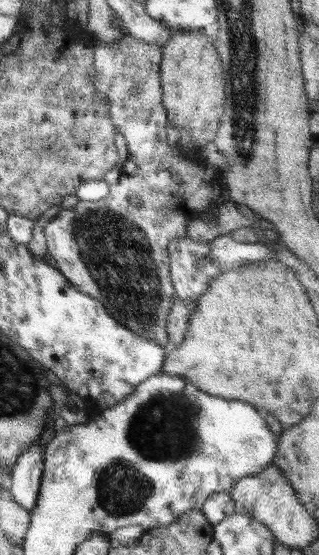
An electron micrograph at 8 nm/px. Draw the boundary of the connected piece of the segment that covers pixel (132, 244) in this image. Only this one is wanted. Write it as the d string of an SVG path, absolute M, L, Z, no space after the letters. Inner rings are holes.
M130 34L122 36L120 40L116 41L116 43L112 43L112 45L96 47L96 80L94 80L94 86L99 92L108 94L107 98L110 100L110 116L112 122L117 127L117 130L123 135L127 142L128 158L120 165L120 175L113 185L109 185L109 193L105 199L94 202L79 201L71 209L62 209L46 224L46 227L44 227L43 230L48 254L54 258L58 272L60 272L62 276L65 276L69 282L72 282L72 285L76 290L80 293L93 296L93 298L96 298L97 302L102 302L105 311L111 314L112 318L116 320L116 323L126 326L130 331L136 332L145 338L154 339L154 341L160 343L162 347L166 348L166 343L168 343L166 333L167 317L173 301L175 300L175 291L171 281L171 274L169 273L170 259L167 252L167 246L172 240L178 240L178 238L187 236L186 226L188 226L190 220L196 220L196 218L201 220L202 212L204 212L206 208L220 205L214 203L214 199L212 199L212 188L214 188L214 182L220 180L221 177L224 179L224 176L220 176L218 169L214 169L210 163L206 163L206 160L204 160L204 157L201 156L200 152L182 153L182 151L178 151L178 149L174 149L174 147L168 145L168 141L166 141L167 112L161 103L163 94L161 87L162 81L160 80L162 53L163 49L160 48L160 45L156 45L156 43L146 43L146 41L142 41ZM136 196L142 199L142 206L140 206L140 208L134 208L134 206L130 204L130 199Z

